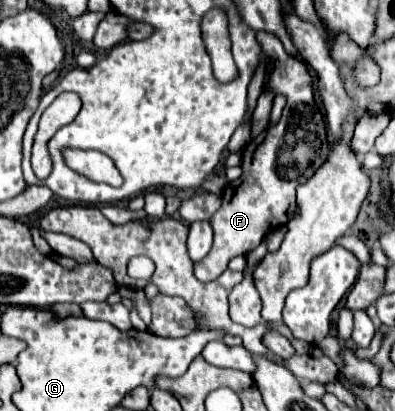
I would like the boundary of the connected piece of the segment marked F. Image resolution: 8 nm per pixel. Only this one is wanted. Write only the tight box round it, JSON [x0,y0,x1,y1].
[194,33,328,283]

